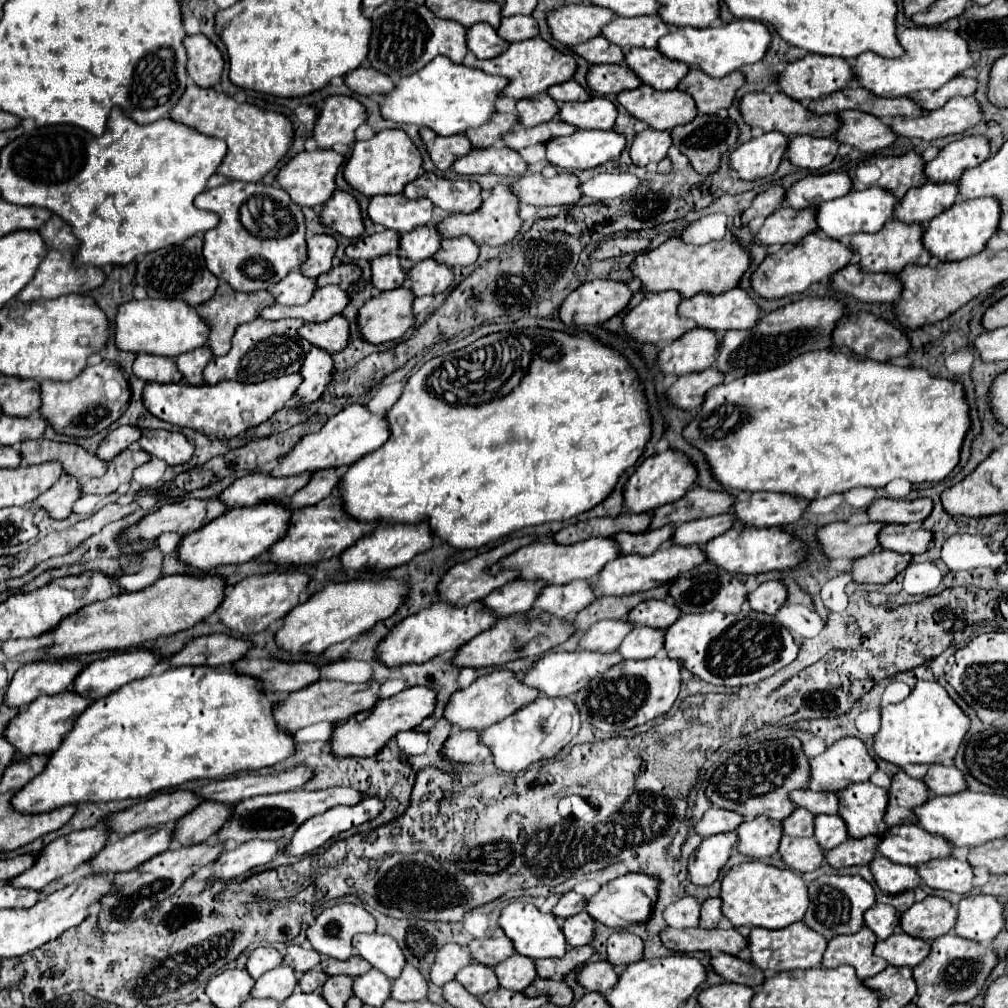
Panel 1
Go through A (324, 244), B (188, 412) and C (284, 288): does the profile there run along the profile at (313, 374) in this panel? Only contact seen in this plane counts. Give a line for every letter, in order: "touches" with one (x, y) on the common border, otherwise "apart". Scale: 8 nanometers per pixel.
A: apart
B: touches (299, 384)
C: apart

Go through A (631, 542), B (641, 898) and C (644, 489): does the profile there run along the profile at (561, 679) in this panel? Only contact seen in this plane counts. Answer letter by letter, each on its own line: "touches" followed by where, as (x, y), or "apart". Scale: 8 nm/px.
A: apart
B: apart
C: apart

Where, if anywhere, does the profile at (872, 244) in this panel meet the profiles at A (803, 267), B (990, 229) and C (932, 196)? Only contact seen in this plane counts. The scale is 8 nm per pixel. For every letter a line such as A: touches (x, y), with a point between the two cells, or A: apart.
A: touches (852, 250)
B: touches (924, 243)
C: touches (910, 222)

